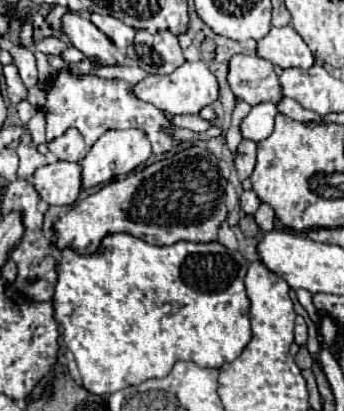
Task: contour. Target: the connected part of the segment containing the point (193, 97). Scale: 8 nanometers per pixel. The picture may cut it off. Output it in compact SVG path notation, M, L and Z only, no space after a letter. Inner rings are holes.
M184 62L172 74L148 76L146 80L142 80L134 86L134 92L136 92L136 96L140 96L140 100L154 104L168 116L198 114L204 106L214 104L218 100L218 82L216 82L216 76L210 72L210 68L204 62Z

